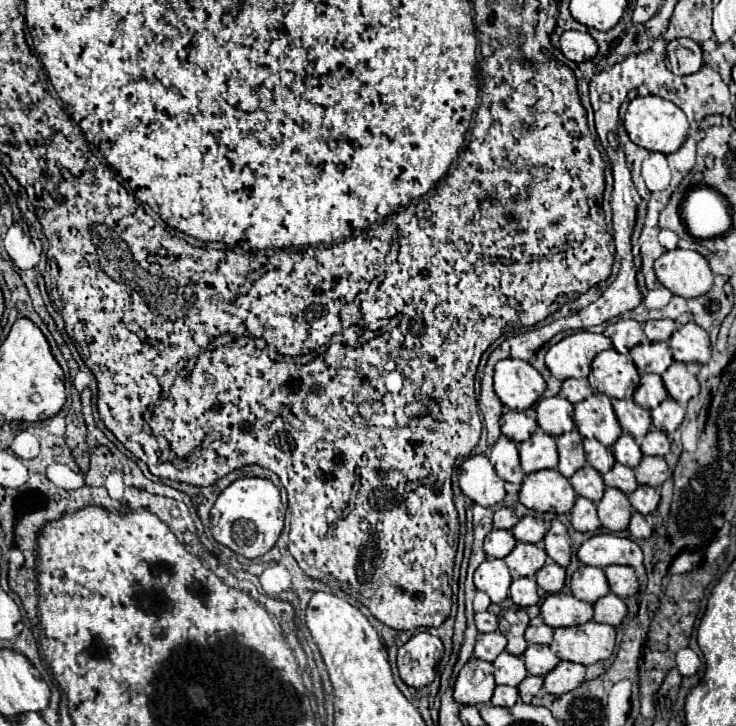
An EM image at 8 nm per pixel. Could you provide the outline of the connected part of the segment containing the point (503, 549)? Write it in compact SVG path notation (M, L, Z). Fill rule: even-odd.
M493 529L487 537L485 537L485 553L487 557L507 557L513 547L517 545L515 537L511 531L503 531L503 529Z

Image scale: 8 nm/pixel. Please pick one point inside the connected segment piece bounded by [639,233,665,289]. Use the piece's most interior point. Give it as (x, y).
(650, 249)

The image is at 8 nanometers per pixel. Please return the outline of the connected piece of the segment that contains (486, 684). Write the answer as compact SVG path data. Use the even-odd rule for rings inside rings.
M469 659L453 685L453 699L459 705L485 705L495 691L493 665L481 659Z

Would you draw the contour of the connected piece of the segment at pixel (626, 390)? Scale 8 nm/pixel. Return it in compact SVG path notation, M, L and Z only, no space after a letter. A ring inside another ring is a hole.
M615 349L599 353L591 363L589 385L611 399L631 399L639 385L639 373L627 355Z

